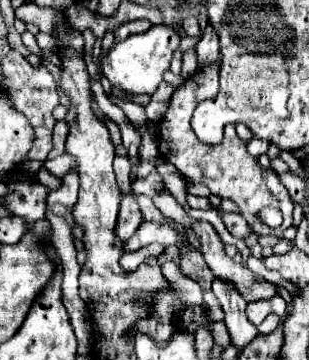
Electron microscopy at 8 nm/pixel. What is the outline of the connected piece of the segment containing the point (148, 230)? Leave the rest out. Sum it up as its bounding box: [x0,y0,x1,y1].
[125,221,189,253]

